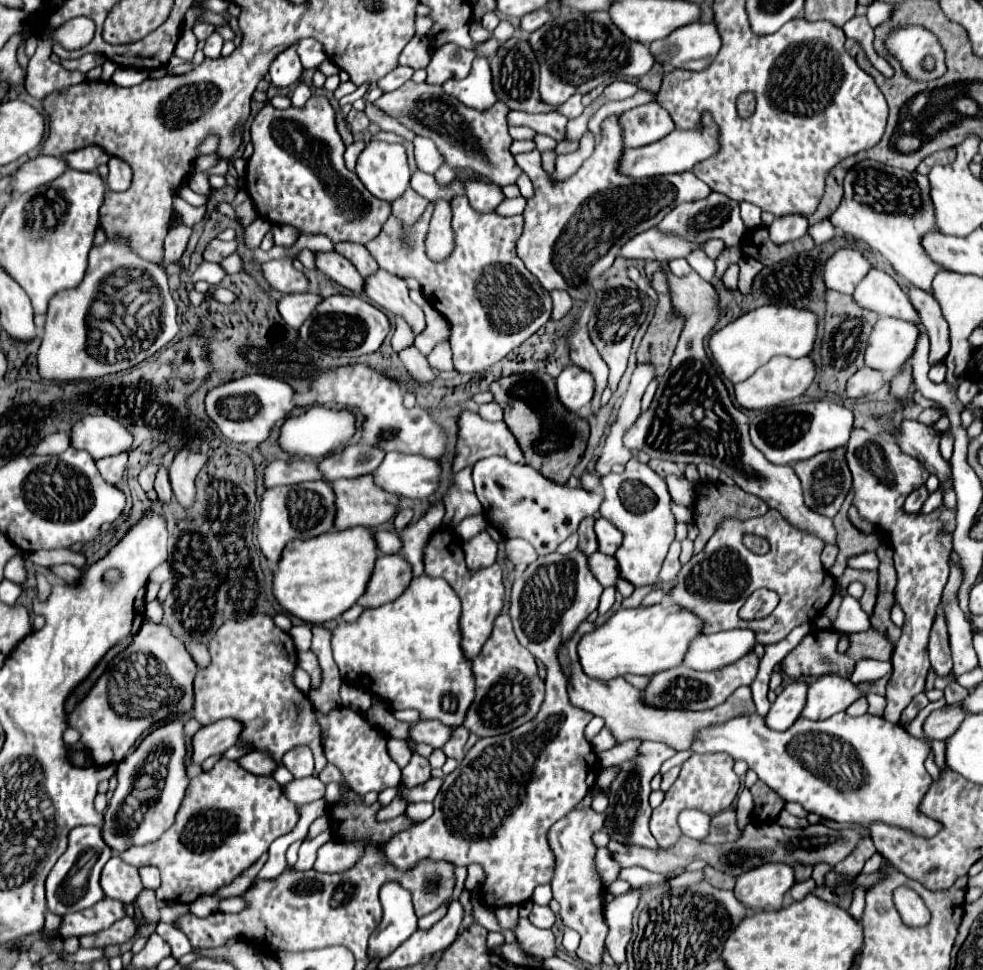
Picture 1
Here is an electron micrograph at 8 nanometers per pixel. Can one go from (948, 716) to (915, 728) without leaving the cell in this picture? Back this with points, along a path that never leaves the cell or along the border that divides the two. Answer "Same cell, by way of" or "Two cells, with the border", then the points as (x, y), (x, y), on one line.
Two cells, with the border (927, 741), (925, 733), (923, 733), (925, 719), (933, 711), (947, 706)

